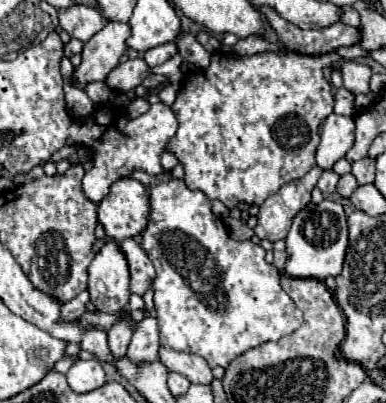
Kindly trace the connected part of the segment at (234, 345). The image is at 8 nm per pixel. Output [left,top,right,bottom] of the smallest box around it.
[140,178,304,368]

